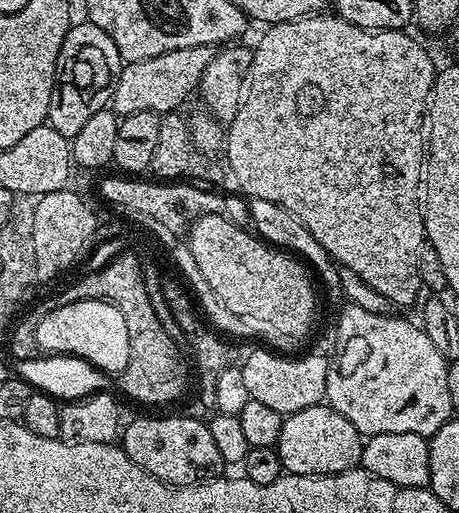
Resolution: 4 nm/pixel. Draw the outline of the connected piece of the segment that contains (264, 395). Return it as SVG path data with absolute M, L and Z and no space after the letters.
M265 348L251 353L239 364L251 400L263 402L271 406L271 410L279 410L279 414L284 417L299 410L307 410L307 406L315 406L325 400L330 357L278 354Z

